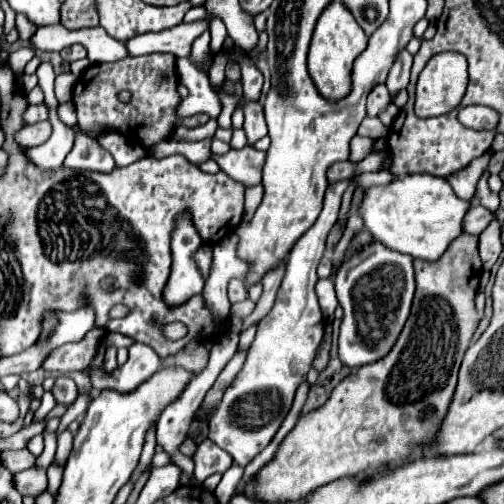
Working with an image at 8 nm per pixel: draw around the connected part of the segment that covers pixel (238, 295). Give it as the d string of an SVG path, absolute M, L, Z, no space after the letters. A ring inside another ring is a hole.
M231 280L229 282L229 296L231 296L231 304L235 302L243 302L247 298L247 286L243 280Z

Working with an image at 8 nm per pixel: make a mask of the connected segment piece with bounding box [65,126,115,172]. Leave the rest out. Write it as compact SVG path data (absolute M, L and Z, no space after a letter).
M75 128L75 144L73 150L65 158L67 168L77 168L77 170L97 170L97 172L111 172L115 168L113 156L91 136Z

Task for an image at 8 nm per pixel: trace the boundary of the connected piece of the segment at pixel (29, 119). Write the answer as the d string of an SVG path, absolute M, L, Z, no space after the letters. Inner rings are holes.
M45 102L43 104L29 105L23 114L25 124L35 124L35 122L48 119L48 108Z

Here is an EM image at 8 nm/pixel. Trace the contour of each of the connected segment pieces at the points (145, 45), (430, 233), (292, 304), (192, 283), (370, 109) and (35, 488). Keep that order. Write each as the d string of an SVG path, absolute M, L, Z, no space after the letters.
M201 18L189 24L177 24L175 28L161 30L161 32L147 32L141 36L135 36L125 42L125 48L129 56L141 56L141 54L153 54L153 52L171 52L177 58L191 60L191 44L193 40L209 30L209 20Z
M407 174L387 186L367 188L359 214L363 216L365 228L387 248L435 262L447 246L463 234L463 218L469 208L471 202L461 200L445 178L431 174Z
M349 182L329 184L323 212L319 214L317 222L293 246L289 254L287 274L281 282L275 304L271 312L259 322L257 336L251 344L243 370L225 390L223 400L209 422L209 438L217 446L227 450L239 466L247 466L279 430L281 422L285 420L291 408L295 390L305 380L315 358L315 350L323 338L325 324L315 296L315 282L319 280L315 270L325 250L325 238L331 226L337 222L341 196L347 186Z
M181 214L171 234L173 268L169 282L163 290L163 298L167 300L167 304L177 306L203 290L205 278L199 272L199 266L193 258L199 248L201 248L201 238L193 228L191 218L187 214Z
M385 84L375 86L369 96L367 96L367 114L369 116L377 116L389 102L389 90Z
M29 468L13 476L13 484L17 486L17 492L21 496L37 496L47 488L47 476L43 468Z

